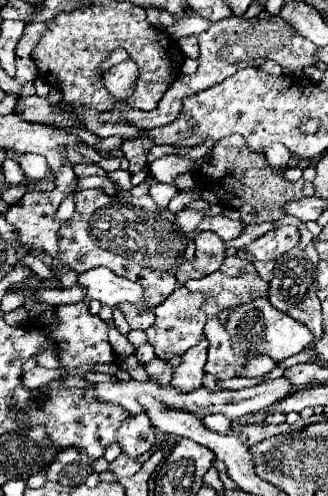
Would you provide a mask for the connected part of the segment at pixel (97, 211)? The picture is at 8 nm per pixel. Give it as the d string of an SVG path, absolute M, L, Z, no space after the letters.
M85 189L75 193L75 213L59 229L59 257L51 259L37 251L33 255L43 259L47 267L65 263L79 273L93 267L107 267L125 279L141 283L145 289L141 305L121 305L119 309L131 329L145 331L155 321L149 305L159 305L177 289L175 271L183 261L187 245L189 239L175 225L175 215L169 209L159 209L149 195L125 199L121 195L109 197L99 189Z

